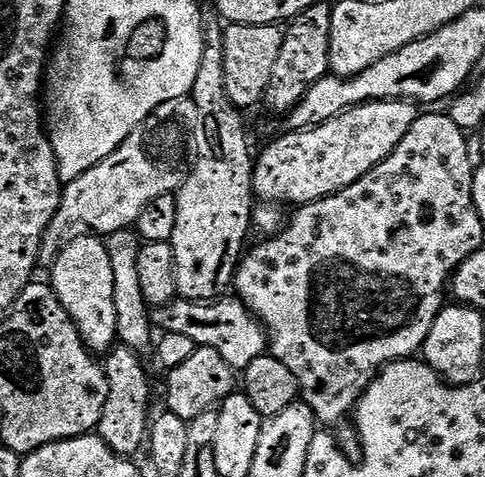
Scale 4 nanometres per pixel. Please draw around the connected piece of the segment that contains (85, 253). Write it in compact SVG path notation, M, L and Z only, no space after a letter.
M76 237L65 241L56 261L51 263L50 285L62 308L72 317L84 347L92 351L93 355L104 356L118 342L118 312L114 312L114 271L110 265L110 252L106 252L103 237Z

